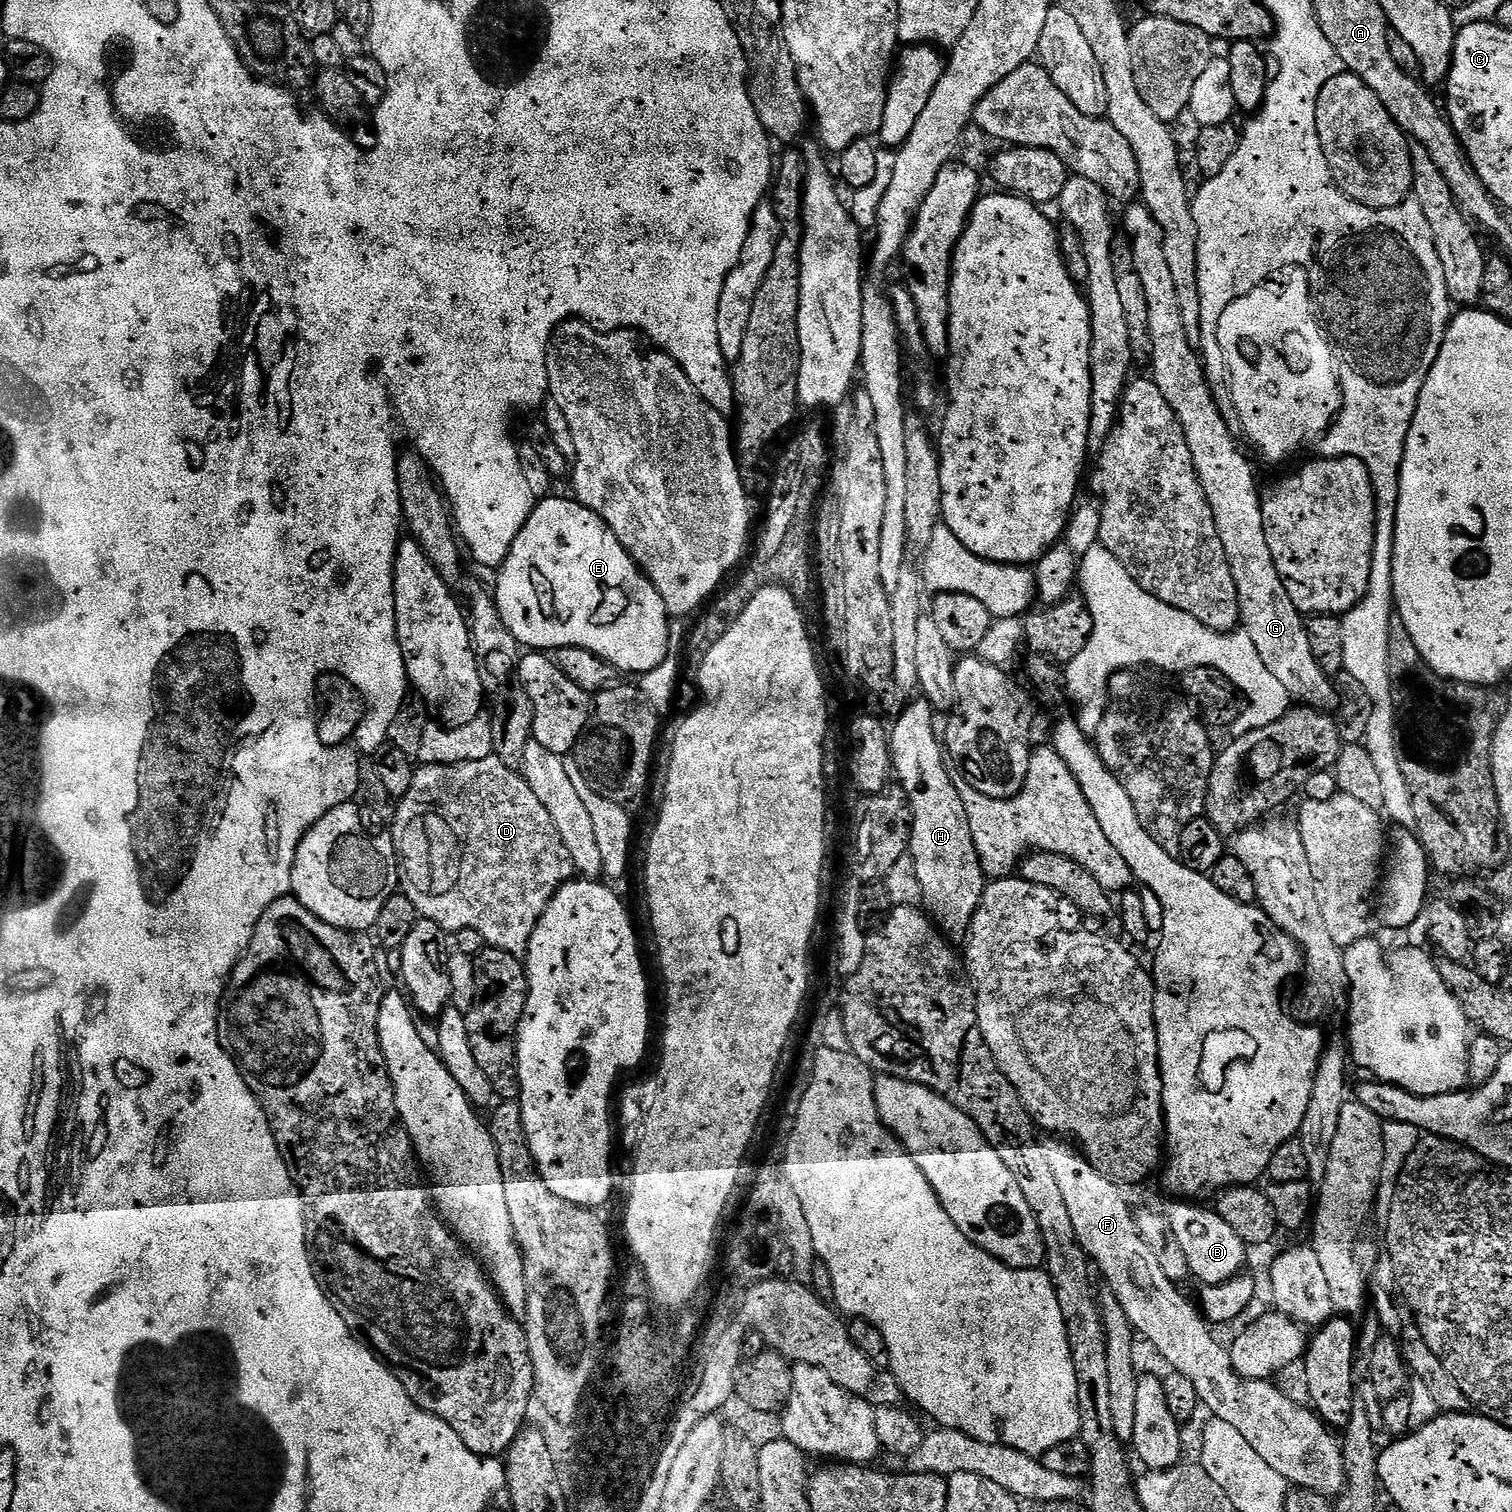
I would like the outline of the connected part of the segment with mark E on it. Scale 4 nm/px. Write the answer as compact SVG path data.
M552 494L541 499L533 507L532 513L530 513L527 522L524 523L518 534L518 538L514 538L514 542L508 551L508 557L505 558L504 563L500 565L495 573L495 576L497 576L494 595L498 610L502 614L502 622L506 622L510 634L514 634L516 641L525 649L545 648L545 650L551 650L562 646L582 646L582 650L590 650L594 654L598 654L598 658L602 658L621 673L636 672L635 674L643 674L654 670L654 666L658 666L670 654L668 647L670 617L662 598L658 594L658 590L654 590L654 586L644 577L639 566L630 558L630 554L626 554L622 542L618 542L618 538L614 538L614 534L606 526L606 522L602 522L602 518L598 513L582 506L580 501L575 498L563 500L562 497L556 495Z

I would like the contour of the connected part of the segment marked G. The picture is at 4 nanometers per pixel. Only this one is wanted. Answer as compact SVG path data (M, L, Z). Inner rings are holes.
M1132 202L1124 212L1124 228L1127 239L1132 246L1134 266L1138 278L1142 278L1142 286L1146 290L1146 307L1150 309L1150 342L1152 343L1152 372L1150 379L1162 390L1162 398L1170 402L1170 410L1182 422L1186 434L1186 446L1190 446L1190 455L1194 457L1194 470L1198 470L1198 482L1202 482L1202 490L1206 494L1206 502L1210 502L1210 510L1214 510L1214 526L1218 526L1218 538L1222 538L1222 550L1226 550L1226 558L1230 562L1230 574L1234 574L1234 586L1238 586L1238 606L1240 607L1240 624L1248 633L1250 642L1254 642L1258 654L1262 654L1262 662L1272 674L1277 675L1278 682L1286 686L1293 701L1309 708L1323 709L1324 704L1333 703L1334 684L1323 672L1322 666L1314 658L1314 650L1310 650L1310 638L1305 617L1290 602L1288 586L1278 574L1278 566L1274 566L1274 554L1270 554L1270 546L1266 546L1266 534L1262 526L1261 489L1256 489L1256 476L1252 473L1252 464L1240 453L1236 445L1237 437L1226 426L1222 414L1212 397L1208 380L1204 377L1204 365L1197 349L1186 338L1186 326L1182 324L1182 310L1178 308L1178 293L1174 290L1174 281L1166 254L1162 250L1162 230L1150 214L1150 210L1142 202Z

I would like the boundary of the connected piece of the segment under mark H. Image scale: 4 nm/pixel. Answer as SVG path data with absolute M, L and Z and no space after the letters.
M918 698L897 718L896 725L891 725L892 770L912 807L910 854L922 886L923 907L945 937L963 937L980 905L986 877L974 850L970 822L966 822L966 806L962 806L962 798L958 798L932 716L932 705Z

